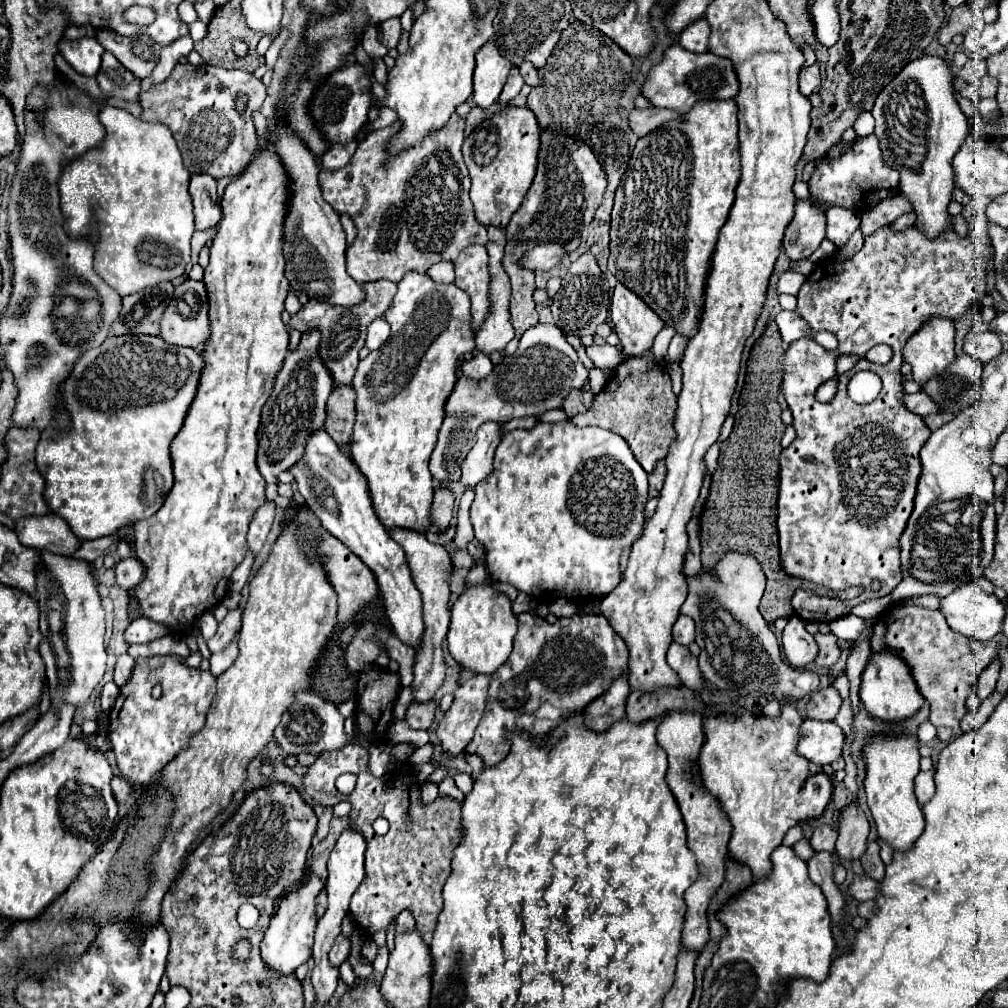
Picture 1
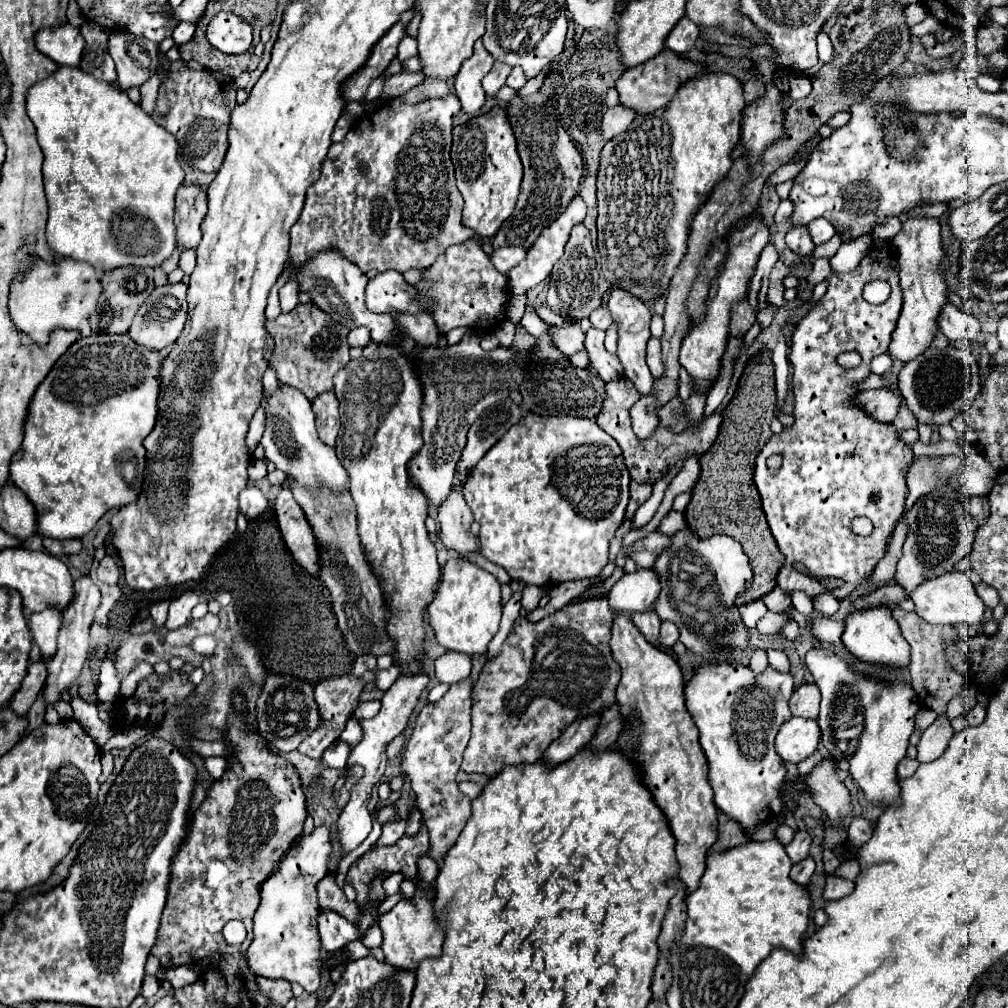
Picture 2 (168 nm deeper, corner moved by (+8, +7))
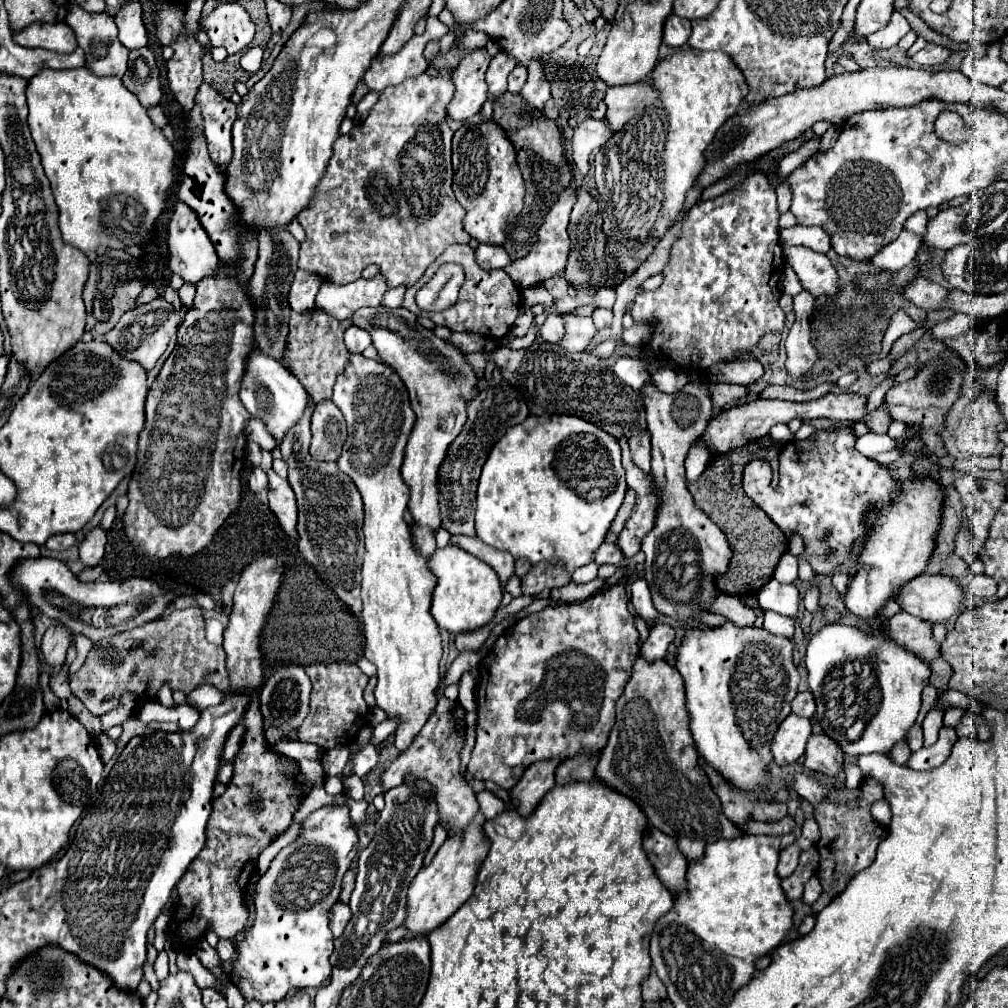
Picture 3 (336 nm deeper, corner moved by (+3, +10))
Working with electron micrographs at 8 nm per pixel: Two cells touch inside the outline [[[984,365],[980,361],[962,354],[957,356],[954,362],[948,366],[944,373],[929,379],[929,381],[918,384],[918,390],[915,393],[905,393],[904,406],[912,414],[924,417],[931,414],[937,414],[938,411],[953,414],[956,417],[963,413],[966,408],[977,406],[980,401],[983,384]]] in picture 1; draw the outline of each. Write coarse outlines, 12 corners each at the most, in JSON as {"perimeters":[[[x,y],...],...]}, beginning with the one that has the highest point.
{"perimeters":[[[962,354],[918,384],[943,413],[977,406],[984,365]],[[925,392],[905,393],[904,406],[924,417],[937,414],[938,405]]]}

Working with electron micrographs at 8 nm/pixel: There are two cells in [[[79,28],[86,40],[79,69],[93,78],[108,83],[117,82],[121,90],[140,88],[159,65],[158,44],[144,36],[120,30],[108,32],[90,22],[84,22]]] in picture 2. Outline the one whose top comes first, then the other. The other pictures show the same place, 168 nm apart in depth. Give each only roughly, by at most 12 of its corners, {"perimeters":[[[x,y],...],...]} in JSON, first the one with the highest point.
{"perimeters":[[[90,22],[79,69],[100,81],[117,82],[108,51],[108,30]],[[109,32],[121,90],[140,88],[159,65],[158,44]]]}

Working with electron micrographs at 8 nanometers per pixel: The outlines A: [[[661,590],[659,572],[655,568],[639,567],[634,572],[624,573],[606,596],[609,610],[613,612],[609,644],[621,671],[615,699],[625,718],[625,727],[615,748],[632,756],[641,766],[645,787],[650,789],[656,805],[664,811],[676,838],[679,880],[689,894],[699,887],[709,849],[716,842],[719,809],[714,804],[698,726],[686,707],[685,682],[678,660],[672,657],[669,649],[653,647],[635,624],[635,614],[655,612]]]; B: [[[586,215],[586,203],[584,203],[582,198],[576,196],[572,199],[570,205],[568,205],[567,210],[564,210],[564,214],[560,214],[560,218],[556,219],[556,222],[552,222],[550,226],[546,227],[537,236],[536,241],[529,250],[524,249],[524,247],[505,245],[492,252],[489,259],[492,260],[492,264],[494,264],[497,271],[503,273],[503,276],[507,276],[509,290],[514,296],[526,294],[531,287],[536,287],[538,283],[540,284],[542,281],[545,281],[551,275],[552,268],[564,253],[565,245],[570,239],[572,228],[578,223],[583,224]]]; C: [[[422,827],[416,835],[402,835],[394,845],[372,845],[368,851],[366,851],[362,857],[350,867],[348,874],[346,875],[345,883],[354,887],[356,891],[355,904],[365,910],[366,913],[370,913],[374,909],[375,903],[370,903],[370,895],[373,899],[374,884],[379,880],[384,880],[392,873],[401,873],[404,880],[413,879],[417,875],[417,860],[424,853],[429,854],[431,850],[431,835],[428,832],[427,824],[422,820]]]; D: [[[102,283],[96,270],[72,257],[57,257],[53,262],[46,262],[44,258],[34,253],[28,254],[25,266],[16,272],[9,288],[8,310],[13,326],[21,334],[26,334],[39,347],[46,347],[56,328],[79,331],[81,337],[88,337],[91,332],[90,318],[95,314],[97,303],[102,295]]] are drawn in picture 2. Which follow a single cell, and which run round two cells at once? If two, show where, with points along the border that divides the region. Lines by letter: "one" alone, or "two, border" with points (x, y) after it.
A: one
B: two, border (527, 250), (526, 257), (514, 266), (507, 275)
C: one
D: one

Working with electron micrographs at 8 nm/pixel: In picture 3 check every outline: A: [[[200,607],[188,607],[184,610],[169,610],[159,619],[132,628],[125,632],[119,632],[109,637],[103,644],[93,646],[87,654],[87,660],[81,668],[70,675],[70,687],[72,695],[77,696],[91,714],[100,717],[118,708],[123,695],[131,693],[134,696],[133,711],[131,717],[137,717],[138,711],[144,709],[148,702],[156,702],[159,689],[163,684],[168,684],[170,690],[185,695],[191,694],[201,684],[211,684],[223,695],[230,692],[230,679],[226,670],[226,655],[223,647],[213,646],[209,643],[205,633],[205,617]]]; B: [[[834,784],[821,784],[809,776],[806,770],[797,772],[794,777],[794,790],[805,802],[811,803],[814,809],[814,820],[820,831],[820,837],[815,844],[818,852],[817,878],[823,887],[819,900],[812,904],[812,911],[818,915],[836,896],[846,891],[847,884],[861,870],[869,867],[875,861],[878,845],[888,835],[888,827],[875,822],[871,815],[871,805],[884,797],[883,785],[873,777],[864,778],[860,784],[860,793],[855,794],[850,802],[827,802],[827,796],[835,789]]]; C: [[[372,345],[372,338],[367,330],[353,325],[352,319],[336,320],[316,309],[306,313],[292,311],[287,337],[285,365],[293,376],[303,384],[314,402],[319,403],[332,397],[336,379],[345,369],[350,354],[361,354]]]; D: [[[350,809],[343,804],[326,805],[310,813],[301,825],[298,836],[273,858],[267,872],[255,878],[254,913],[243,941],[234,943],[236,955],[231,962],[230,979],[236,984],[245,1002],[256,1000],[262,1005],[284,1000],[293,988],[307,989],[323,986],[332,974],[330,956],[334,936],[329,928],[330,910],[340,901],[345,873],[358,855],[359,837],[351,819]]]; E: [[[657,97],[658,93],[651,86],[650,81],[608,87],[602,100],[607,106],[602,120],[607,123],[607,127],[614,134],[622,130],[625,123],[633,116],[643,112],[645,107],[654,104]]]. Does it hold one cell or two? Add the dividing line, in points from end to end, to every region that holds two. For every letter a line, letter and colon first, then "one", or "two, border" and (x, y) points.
A: one
B: one
C: two, border (352, 325), (343, 334), (344, 346), (350, 353)
D: one
E: one

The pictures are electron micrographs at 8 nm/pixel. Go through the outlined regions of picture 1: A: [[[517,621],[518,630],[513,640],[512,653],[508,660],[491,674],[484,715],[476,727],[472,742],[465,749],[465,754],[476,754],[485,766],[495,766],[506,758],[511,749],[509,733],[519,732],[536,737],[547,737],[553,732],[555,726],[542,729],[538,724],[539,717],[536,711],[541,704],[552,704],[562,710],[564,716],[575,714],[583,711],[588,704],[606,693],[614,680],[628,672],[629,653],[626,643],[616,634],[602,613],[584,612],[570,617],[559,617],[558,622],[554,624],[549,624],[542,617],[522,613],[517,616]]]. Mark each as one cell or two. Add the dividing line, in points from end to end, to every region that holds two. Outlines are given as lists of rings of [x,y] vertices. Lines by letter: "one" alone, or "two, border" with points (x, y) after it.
A: one

